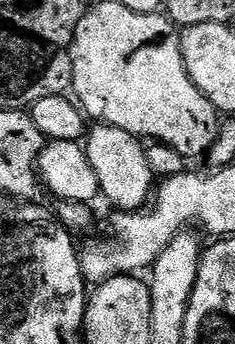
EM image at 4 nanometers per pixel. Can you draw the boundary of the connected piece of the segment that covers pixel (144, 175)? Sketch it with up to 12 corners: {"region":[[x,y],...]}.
{"region":[[97,125],[83,146],[118,212],[155,191],[146,144]]}

